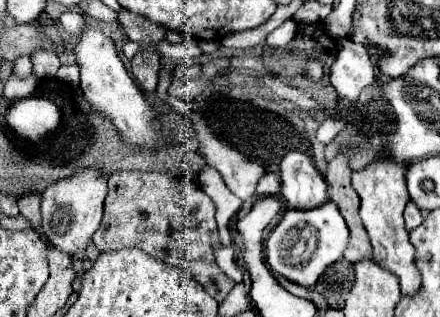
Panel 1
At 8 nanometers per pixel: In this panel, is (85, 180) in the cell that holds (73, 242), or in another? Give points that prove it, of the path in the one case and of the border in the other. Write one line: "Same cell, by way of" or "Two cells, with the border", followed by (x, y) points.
Same cell, by way of (79, 211)

